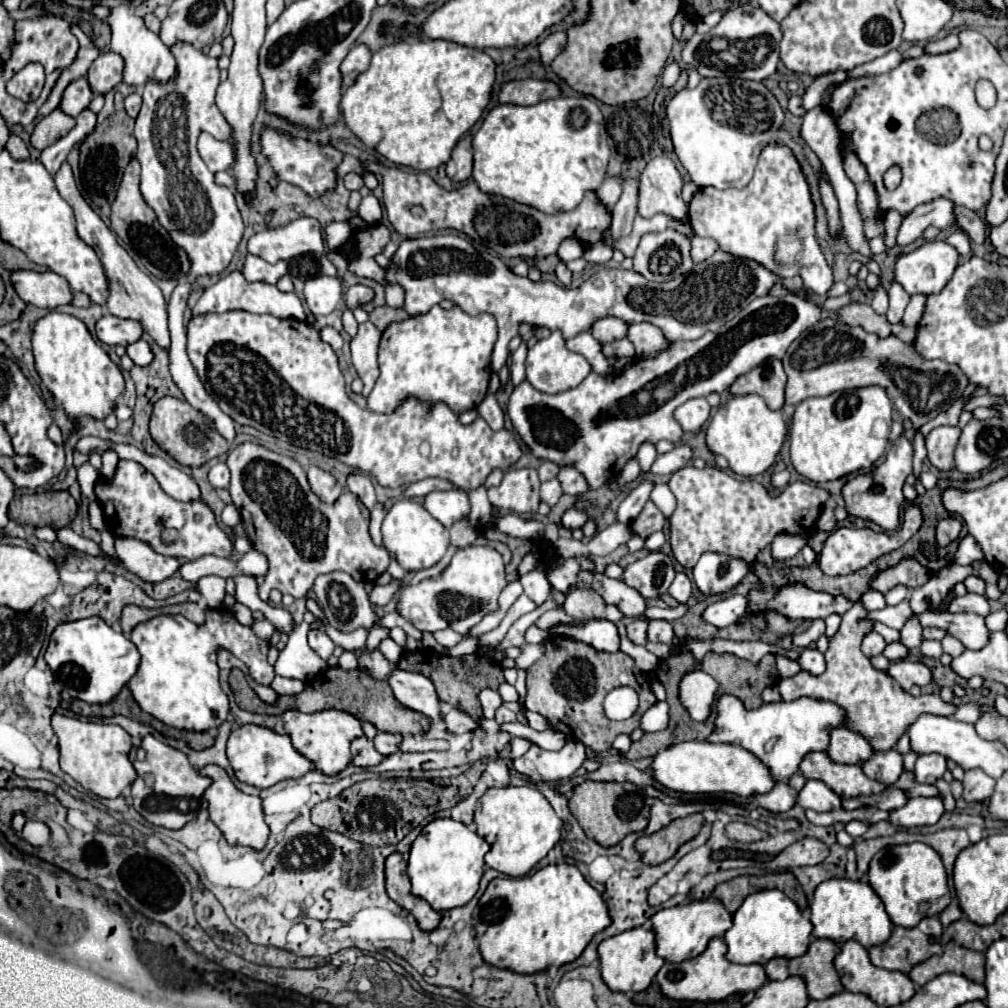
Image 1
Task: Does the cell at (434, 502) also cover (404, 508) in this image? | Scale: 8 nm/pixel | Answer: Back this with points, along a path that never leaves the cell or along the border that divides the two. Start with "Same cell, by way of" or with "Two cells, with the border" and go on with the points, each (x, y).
Two cells, with the border (422, 501), (425, 509), (435, 519), (443, 523), (445, 527), (449, 528)

